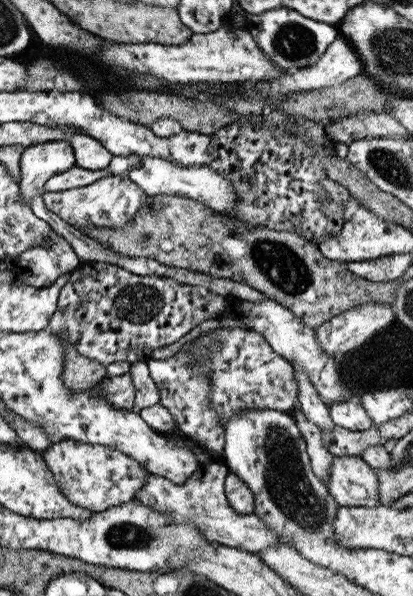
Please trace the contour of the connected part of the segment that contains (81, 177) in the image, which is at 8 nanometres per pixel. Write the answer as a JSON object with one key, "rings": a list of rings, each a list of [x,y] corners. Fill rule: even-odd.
{"rings":[[[74,166],[71,170],[66,170],[62,174],[53,175],[46,184],[43,192],[62,192],[62,190],[88,187],[99,179],[107,178],[111,173],[107,169],[86,170],[80,166]]]}

